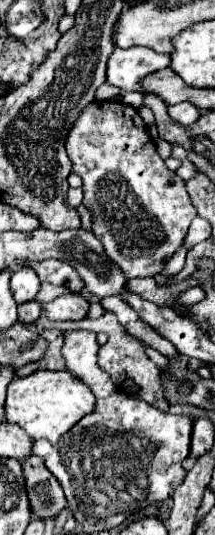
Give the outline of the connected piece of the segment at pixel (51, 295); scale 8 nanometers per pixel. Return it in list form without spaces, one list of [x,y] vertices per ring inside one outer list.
[[[42,283],[42,291],[38,293],[38,301],[40,303],[50,303],[50,301],[54,301],[54,299],[58,299],[60,295],[64,295],[64,293],[70,293],[70,291],[66,291],[64,287],[54,287],[54,285],[50,285],[50,283]]]

